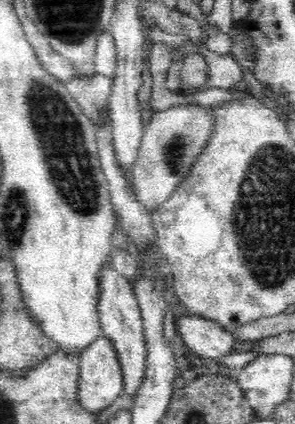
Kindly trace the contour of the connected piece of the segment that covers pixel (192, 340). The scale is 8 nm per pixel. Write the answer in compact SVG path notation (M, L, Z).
M176 312L175 326L185 344L199 357L219 359L235 353L235 334L219 323L199 316L183 316Z

